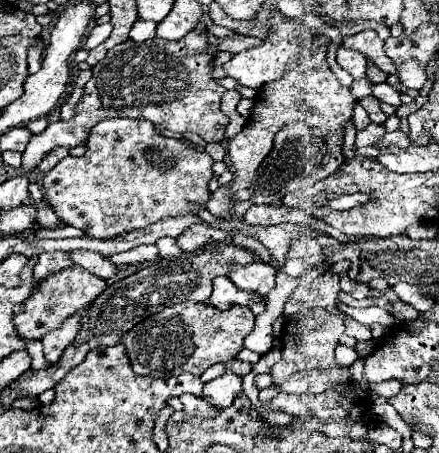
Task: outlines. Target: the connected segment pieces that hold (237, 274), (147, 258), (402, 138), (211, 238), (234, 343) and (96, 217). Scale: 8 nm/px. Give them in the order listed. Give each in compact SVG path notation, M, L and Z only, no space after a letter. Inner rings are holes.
M255 260L251 264L231 264L229 266L229 272L227 272L227 278L233 280L233 284L237 288L243 288L243 290L253 290L261 296L267 296L273 286L275 286L275 274L277 270L261 260Z
M137 246L133 250L113 254L113 256L109 256L109 260L113 264L121 266L121 264L135 264L135 262L153 262L153 260L157 260L157 256L159 256L157 246Z
M395 130L395 132L385 134L385 136L375 144L375 148L383 148L383 146L391 146L391 144L395 144L395 146L399 146L399 148L407 148L407 146L411 144L411 140L409 140L409 136L403 134L401 130Z
M207 224L191 226L181 236L177 236L177 244L183 252L195 252L197 248L201 248L209 242L223 242L223 240L227 240L227 234L223 230L211 228Z
M183 302L141 320L123 336L121 342L127 348L135 374L159 378L191 372L201 376L209 366L231 362L239 354L245 336L253 330L253 322L255 314L249 308L229 308L221 312L205 302Z
M111 118L111 120L99 122L91 130L87 152L81 158L67 156L53 170L45 174L43 190L45 190L45 200L49 202L49 206L53 208L53 212L63 224L75 226L93 238L113 238L129 230L147 228L167 216L193 214L191 202L205 204L209 198L207 184L213 176L211 166L213 166L213 158L209 154L187 148L175 138L157 134L153 124L147 120ZM147 148L157 148L159 154L147 154ZM167 158L175 162L175 168L161 172L157 164Z

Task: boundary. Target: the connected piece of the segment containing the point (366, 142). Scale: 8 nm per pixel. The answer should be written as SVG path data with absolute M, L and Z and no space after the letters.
M369 124L365 130L357 132L355 146L373 146L385 132L387 132L387 130L385 130L383 124Z

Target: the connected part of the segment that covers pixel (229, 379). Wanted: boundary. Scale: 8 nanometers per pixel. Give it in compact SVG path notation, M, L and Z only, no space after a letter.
M231 372L221 374L215 380L209 380L205 384L201 398L215 408L227 408L241 394L241 390L243 390L241 382L243 382L243 378L237 374L231 374Z

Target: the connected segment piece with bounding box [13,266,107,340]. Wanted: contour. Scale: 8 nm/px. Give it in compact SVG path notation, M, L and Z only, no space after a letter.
M71 266L65 270L59 270L55 274L49 274L47 278L43 278L39 282L39 288L35 294L31 294L25 302L23 302L23 312L13 314L13 324L15 324L15 332L19 338L29 338L29 340L39 340L43 334L47 334L49 330L59 328L59 324L75 314L77 310L85 308L87 304L91 304L103 290L107 288L107 282L89 274L87 270L79 268L79 266Z

